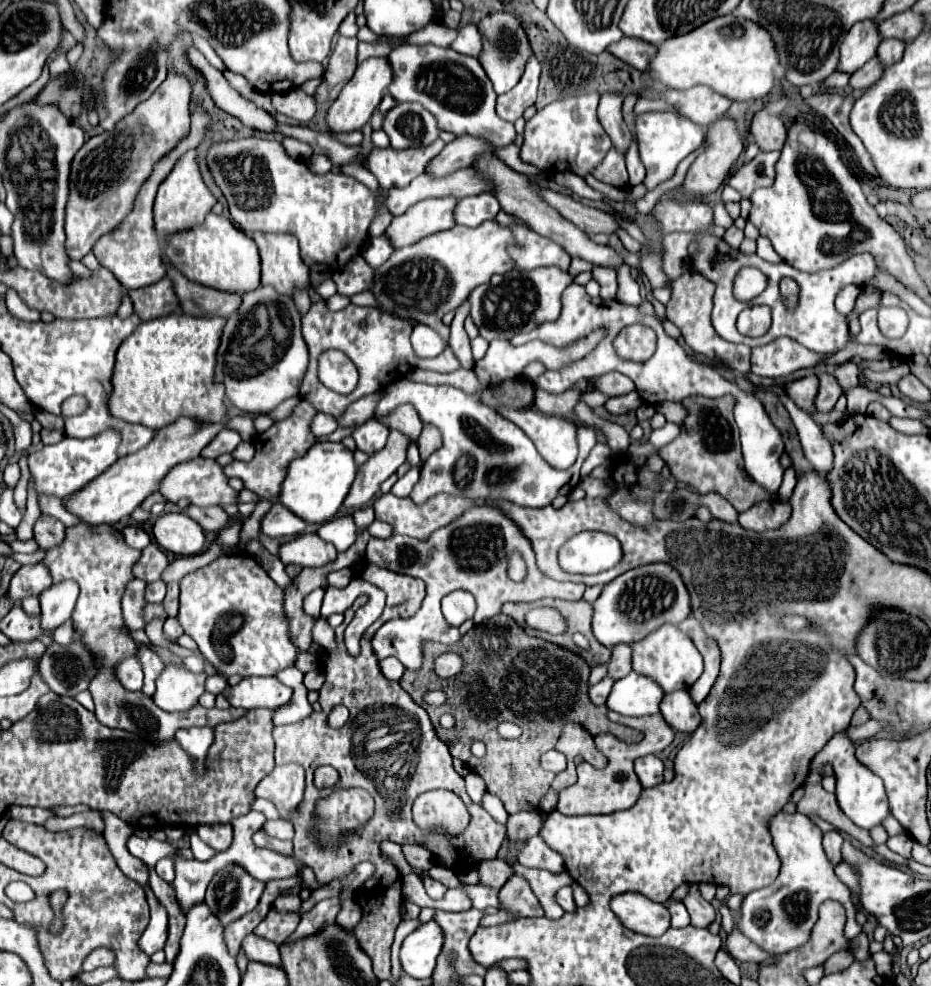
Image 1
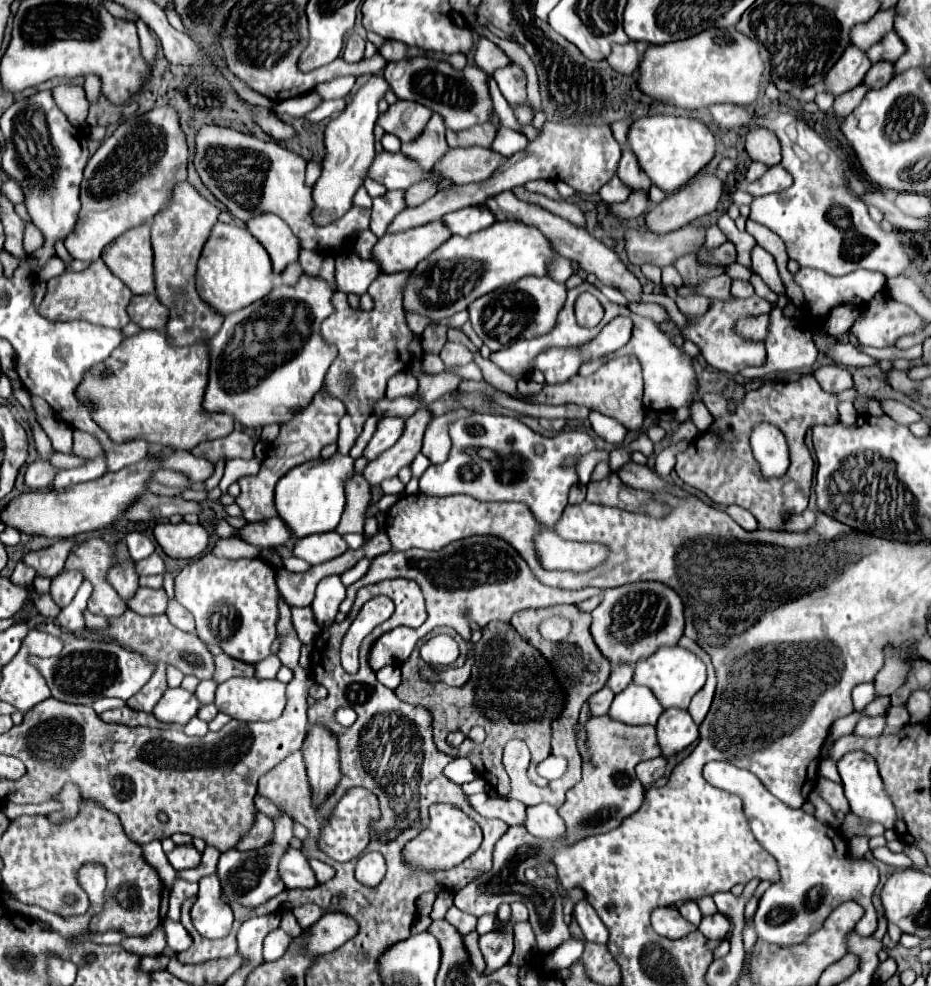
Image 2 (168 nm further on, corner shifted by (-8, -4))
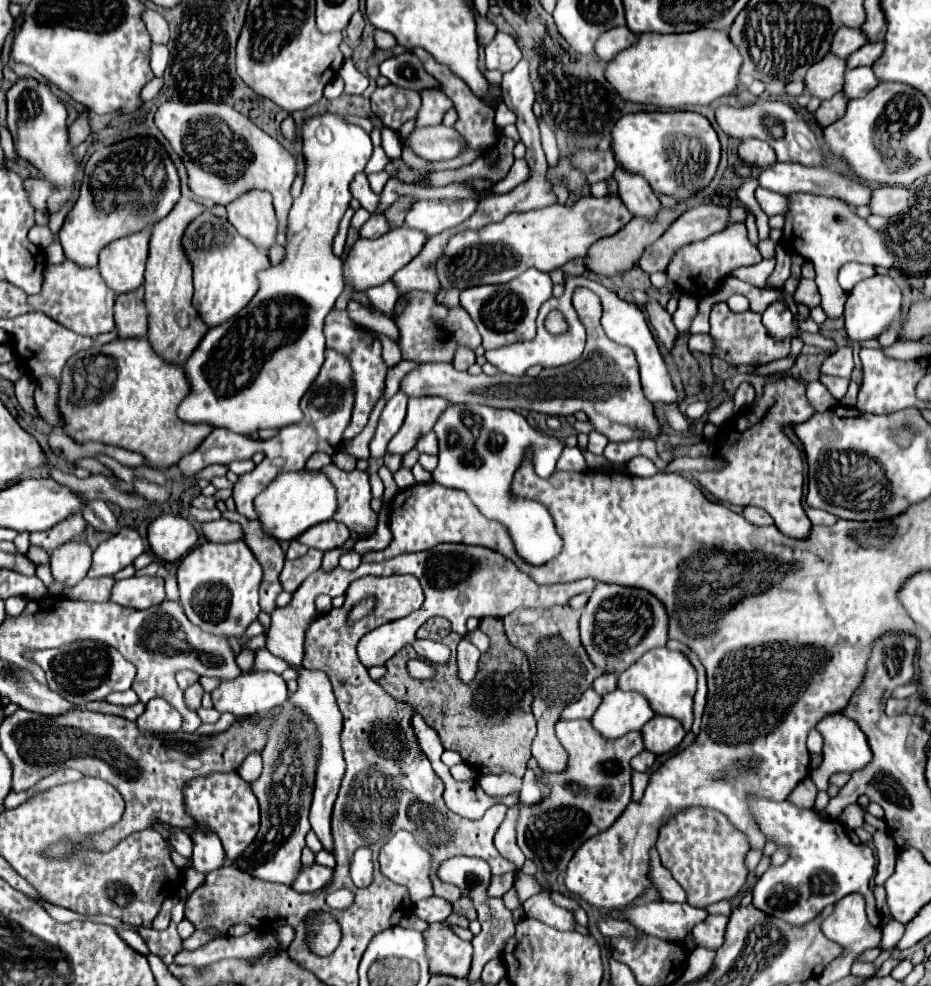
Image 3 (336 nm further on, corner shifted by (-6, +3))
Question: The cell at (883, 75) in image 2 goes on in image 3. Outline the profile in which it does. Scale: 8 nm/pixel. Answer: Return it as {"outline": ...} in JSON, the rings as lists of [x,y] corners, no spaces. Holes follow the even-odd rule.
{"outline":[[[859,66],[859,68],[853,68],[847,72],[843,92],[847,92],[849,98],[861,98],[869,90],[873,90],[877,84],[879,84],[879,80],[877,80],[873,68],[871,66]]]}

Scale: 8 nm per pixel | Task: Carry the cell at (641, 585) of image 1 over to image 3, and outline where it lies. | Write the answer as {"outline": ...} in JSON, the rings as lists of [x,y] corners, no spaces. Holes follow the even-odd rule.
{"outline":[[[597,582],[587,606],[581,614],[581,642],[603,672],[623,672],[647,650],[665,646],[669,630],[669,616],[665,604],[649,590],[629,588],[619,584]]]}

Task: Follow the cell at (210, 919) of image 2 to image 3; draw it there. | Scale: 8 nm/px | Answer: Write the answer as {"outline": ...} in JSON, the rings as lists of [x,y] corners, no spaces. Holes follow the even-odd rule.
{"outline":[[[193,830],[191,840],[193,840],[193,856],[191,856],[191,860],[193,860],[193,870],[195,872],[209,874],[209,872],[223,866],[225,852],[223,852],[221,840],[213,832]]]}

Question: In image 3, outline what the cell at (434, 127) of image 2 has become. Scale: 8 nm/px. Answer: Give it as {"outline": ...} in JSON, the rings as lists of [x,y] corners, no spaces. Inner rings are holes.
{"outline":[[[421,92],[423,104],[417,114],[417,128],[425,126],[439,126],[443,120],[443,114],[453,106],[453,102],[443,92]]]}

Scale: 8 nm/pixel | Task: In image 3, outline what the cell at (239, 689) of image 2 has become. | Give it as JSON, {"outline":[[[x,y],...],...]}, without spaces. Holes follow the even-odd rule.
{"outline":[[[243,672],[233,680],[223,680],[213,692],[213,708],[235,716],[269,712],[289,698],[287,684],[273,672]]]}

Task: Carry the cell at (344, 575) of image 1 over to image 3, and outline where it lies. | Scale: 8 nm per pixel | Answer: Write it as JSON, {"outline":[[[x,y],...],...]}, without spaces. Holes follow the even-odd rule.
{"outline":[[[339,548],[339,550],[331,550],[331,552],[327,552],[325,556],[323,556],[323,570],[325,572],[331,572],[335,566],[337,566],[337,560],[339,560],[339,556],[341,554],[345,554],[345,548]]]}

